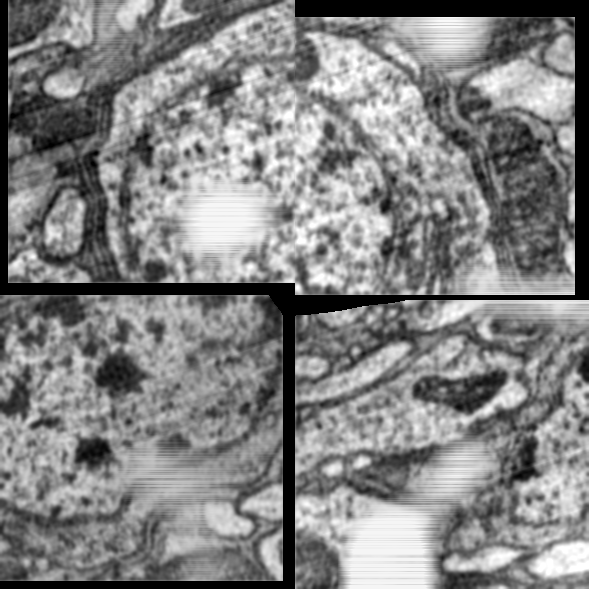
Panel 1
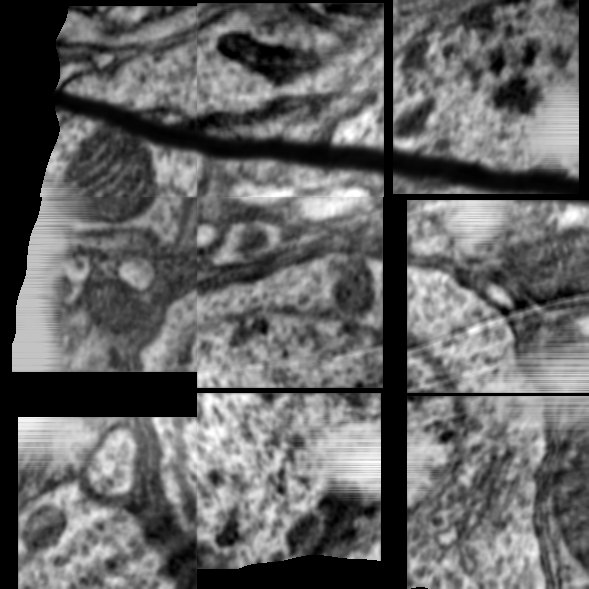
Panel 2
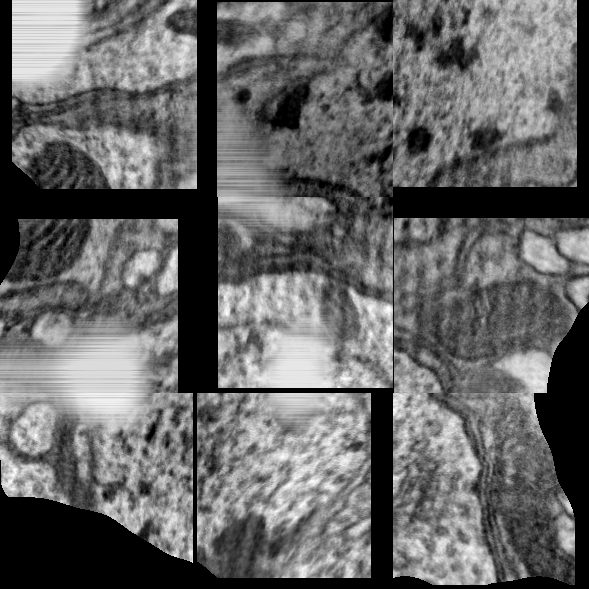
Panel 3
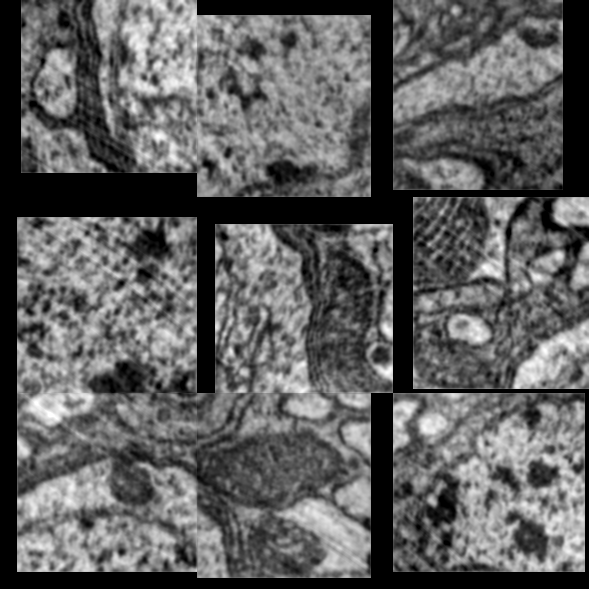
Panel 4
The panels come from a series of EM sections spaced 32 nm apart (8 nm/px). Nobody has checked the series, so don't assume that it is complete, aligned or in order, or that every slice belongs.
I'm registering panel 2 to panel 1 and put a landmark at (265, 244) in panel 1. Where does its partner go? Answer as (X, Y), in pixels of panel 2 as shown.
(282, 469)

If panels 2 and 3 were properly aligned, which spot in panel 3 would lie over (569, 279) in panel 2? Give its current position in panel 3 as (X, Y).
(491, 332)

